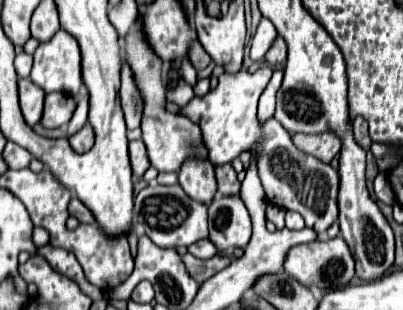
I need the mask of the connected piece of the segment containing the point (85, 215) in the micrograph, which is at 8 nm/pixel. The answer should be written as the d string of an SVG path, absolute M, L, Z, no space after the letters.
M76 196L70 200L68 210L70 210L70 214L74 214L80 222L86 222L86 224L94 224L94 222L96 222L96 220L94 220L94 214L90 214L90 210L88 210Z

